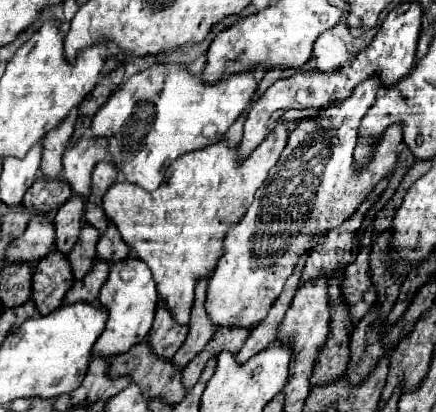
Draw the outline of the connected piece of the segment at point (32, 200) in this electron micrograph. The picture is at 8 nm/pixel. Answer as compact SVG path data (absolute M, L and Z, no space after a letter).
M37 179L35 185L25 193L23 205L31 213L51 213L57 207L61 207L71 197L71 187L67 187L63 181L45 181Z

